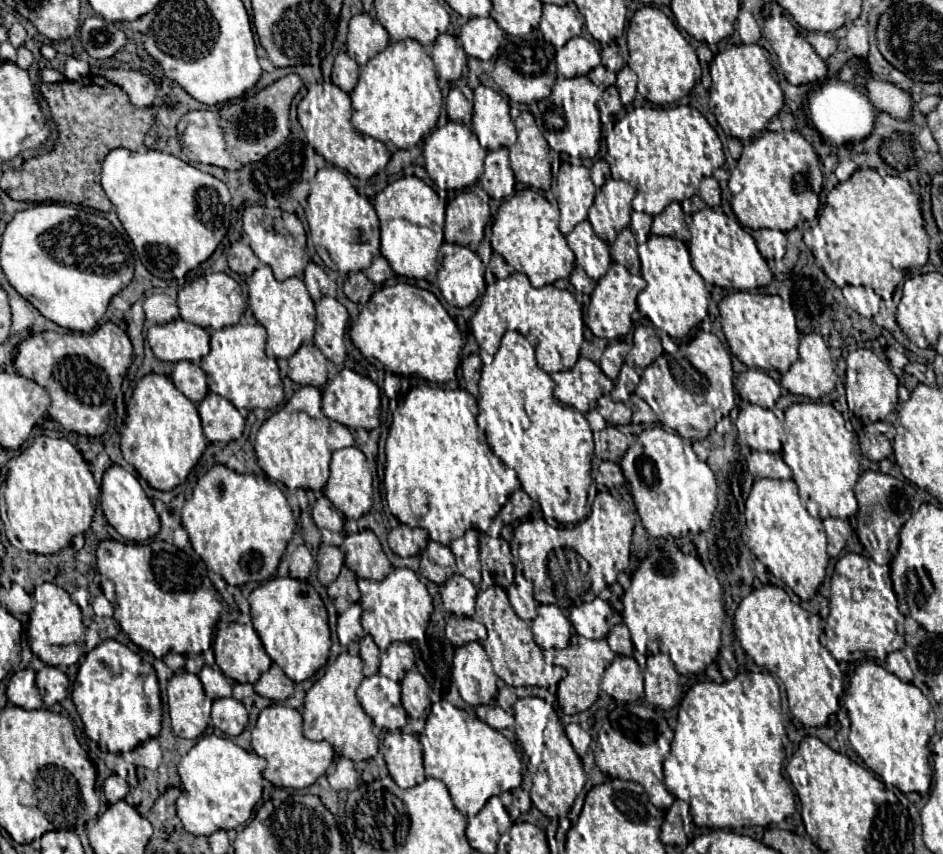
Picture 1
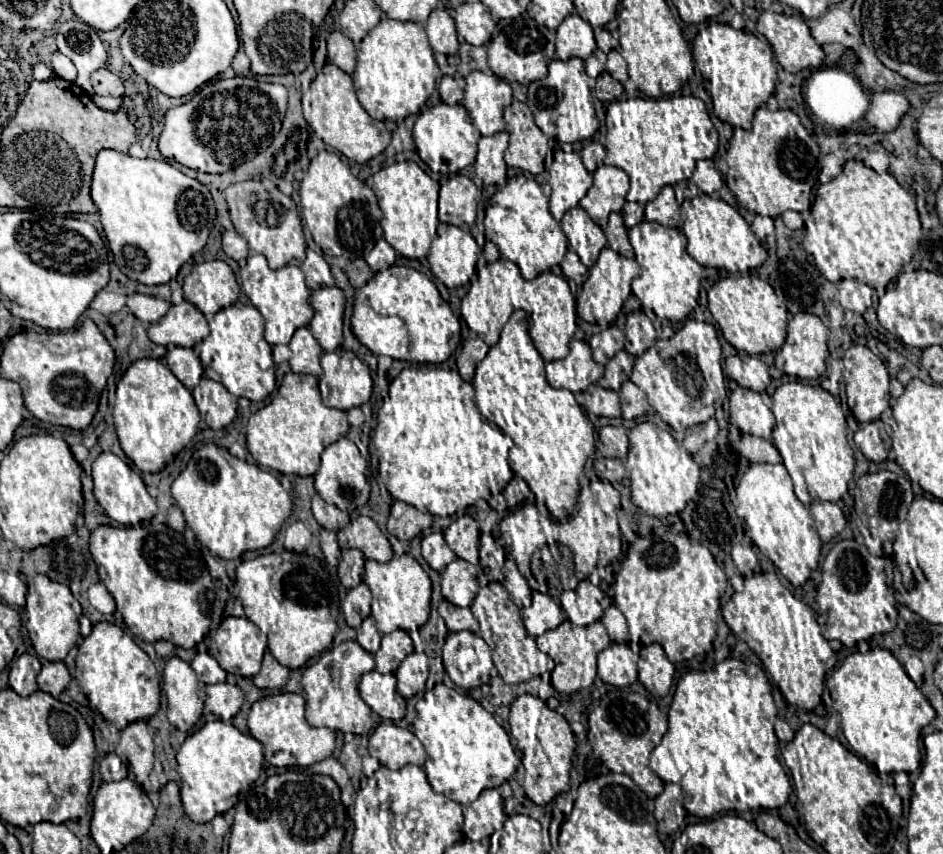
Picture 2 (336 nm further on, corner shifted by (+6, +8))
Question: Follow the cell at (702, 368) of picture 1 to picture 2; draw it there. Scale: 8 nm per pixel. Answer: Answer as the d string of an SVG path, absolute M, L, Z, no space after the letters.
M688 320L672 338L658 340L642 356L636 358L630 380L646 392L650 406L660 414L660 418L674 430L688 430L696 424L708 422L714 416L714 410L727 397L725 375L722 370L722 349L718 332L712 324Z

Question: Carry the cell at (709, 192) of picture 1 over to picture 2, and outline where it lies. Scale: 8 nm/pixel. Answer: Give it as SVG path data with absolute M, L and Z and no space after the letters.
M698 160L696 170L694 170L694 174L692 174L690 180L692 180L702 192L706 192L706 194L718 192L718 190L722 188L722 184L724 184L722 174L720 174L720 170L714 166L712 160Z

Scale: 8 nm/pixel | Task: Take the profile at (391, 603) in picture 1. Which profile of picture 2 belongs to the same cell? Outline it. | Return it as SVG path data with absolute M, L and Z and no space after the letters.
M408 554L394 556L388 564L380 564L376 560L366 560L364 582L368 584L374 600L372 600L372 618L376 620L376 628L380 634L388 634L392 630L418 630L430 616L430 592L432 584L422 566Z

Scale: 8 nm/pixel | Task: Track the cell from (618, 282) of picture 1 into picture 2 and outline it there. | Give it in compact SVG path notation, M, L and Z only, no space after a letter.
M604 248L596 260L596 264L590 268L590 276L584 282L577 299L576 309L579 318L588 323L598 324L602 330L612 326L616 320L624 300L630 296L630 282L640 276L640 268L636 260L624 258L612 248Z

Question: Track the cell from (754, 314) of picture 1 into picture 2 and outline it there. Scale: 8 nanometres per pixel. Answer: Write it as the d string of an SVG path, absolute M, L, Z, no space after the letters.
M744 276L744 278L724 278L716 282L708 290L708 308L718 322L722 336L736 348L744 350L750 356L770 354L782 348L786 340L786 326L788 326L788 310L778 300L774 288L756 278L756 276Z

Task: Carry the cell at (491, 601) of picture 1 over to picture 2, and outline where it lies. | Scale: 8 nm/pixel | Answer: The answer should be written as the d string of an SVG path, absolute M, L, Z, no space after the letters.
M490 582L488 586L480 588L476 600L470 606L472 614L479 622L482 639L492 648L492 659L500 678L506 684L526 682L534 676L551 672L554 661L545 653L536 648L536 640L526 632L522 624L522 614L516 604L510 600L506 588L498 582Z

